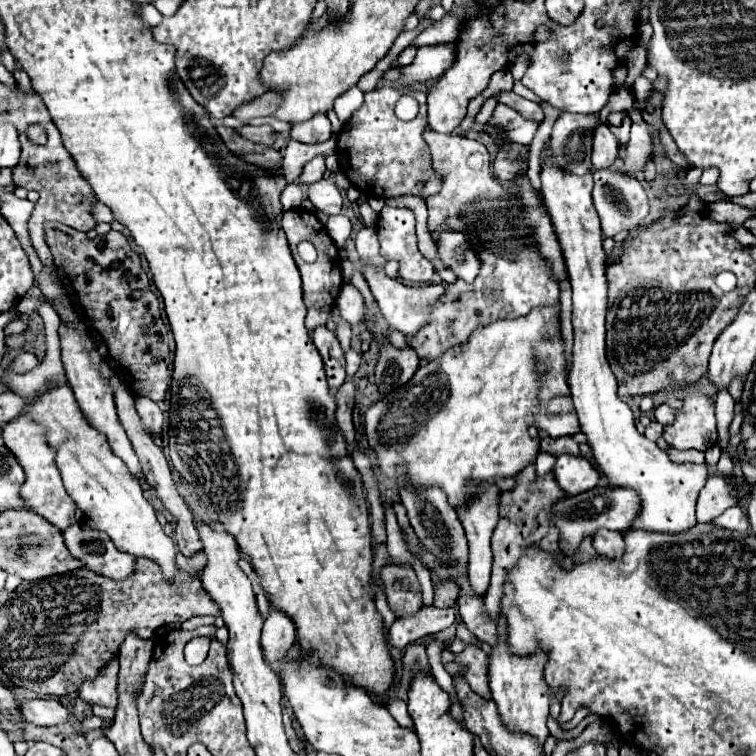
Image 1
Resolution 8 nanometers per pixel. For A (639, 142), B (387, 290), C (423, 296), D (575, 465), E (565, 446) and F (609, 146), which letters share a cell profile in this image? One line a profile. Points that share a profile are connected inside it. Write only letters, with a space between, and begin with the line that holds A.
A
B C
D
E
F

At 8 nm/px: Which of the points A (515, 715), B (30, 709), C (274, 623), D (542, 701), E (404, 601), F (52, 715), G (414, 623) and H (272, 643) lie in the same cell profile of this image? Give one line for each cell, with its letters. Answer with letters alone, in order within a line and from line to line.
A D
B F
C H
E
G

